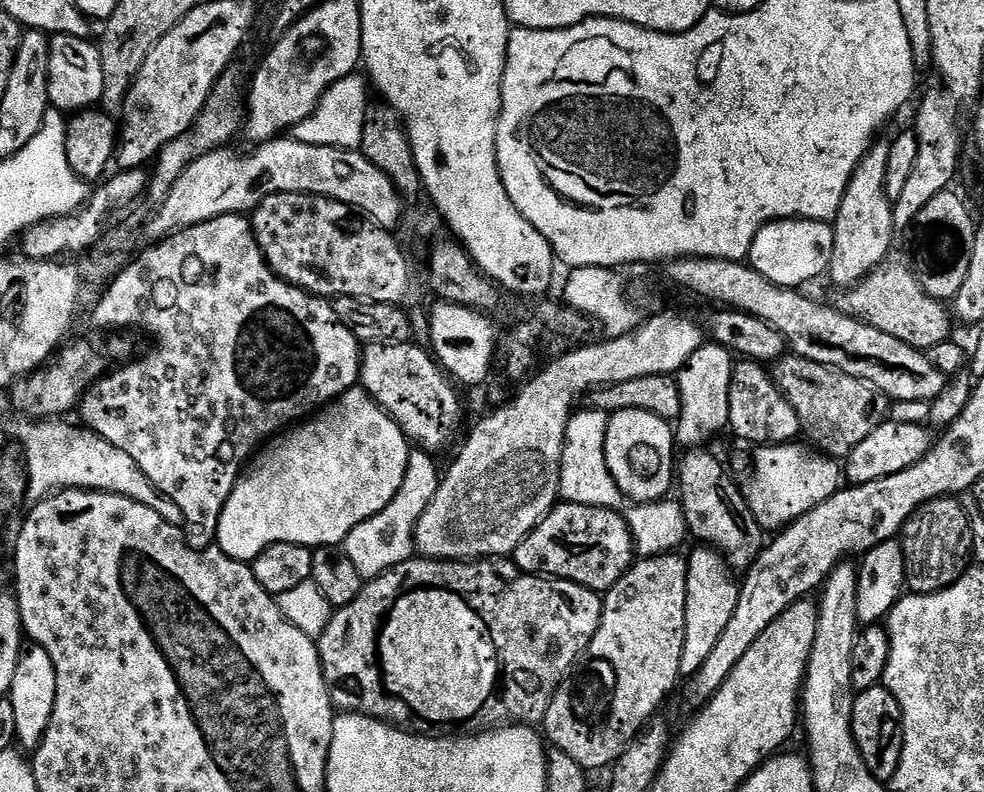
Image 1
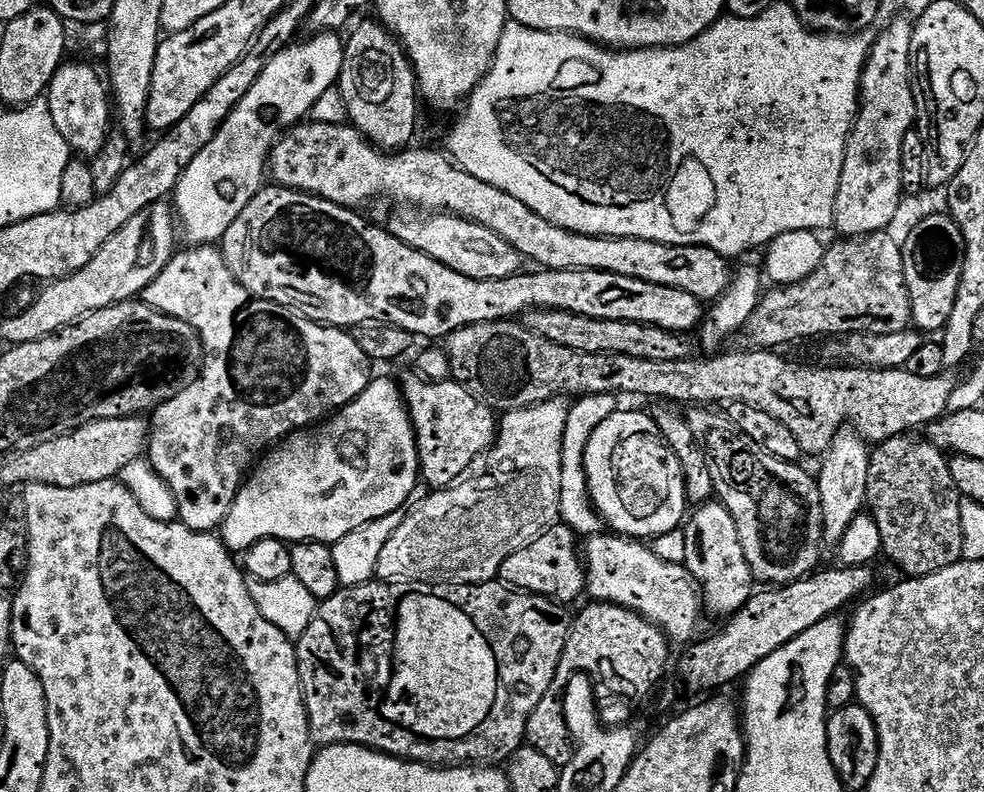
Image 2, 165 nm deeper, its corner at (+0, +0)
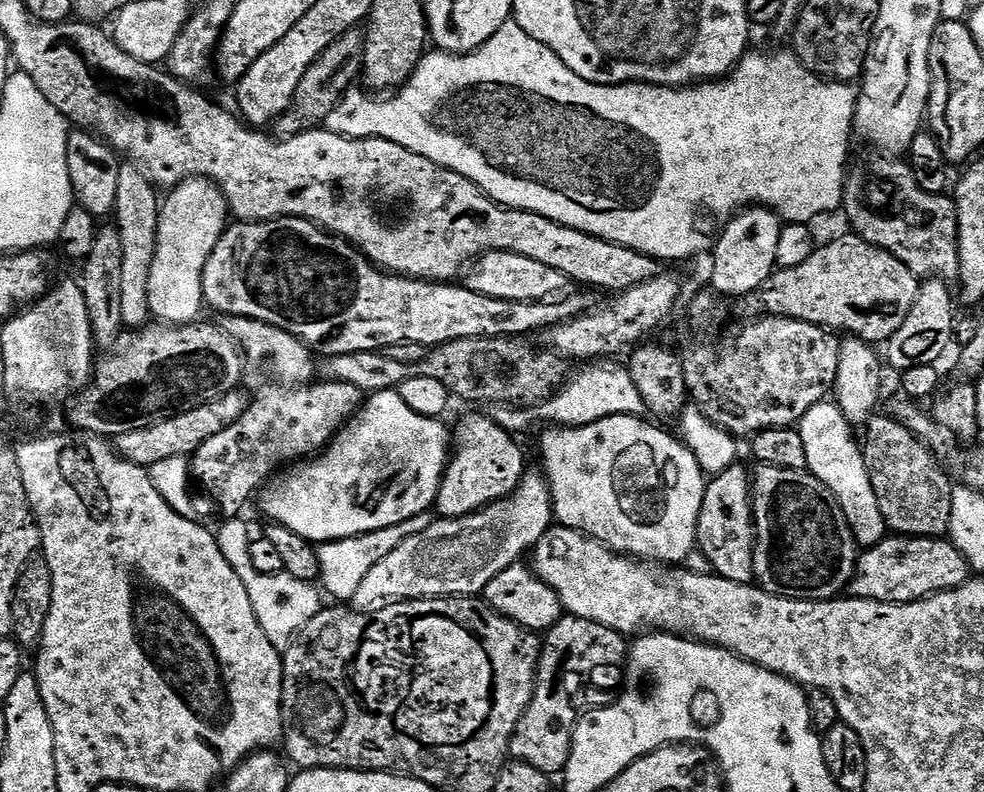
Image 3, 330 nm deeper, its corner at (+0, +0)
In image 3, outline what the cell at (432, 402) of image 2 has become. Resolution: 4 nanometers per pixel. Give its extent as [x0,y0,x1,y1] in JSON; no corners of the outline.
[434,415,524,520]

